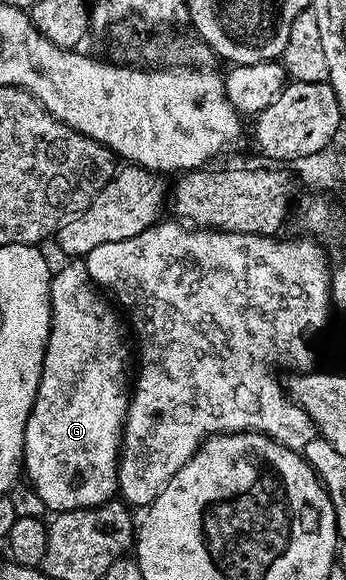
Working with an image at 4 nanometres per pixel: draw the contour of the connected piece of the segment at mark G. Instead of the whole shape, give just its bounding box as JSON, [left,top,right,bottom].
[22,261,134,512]

